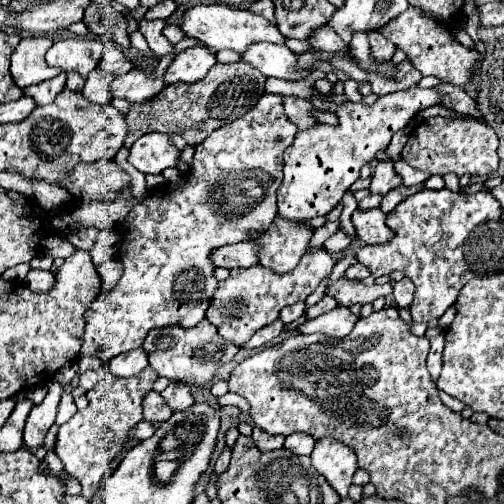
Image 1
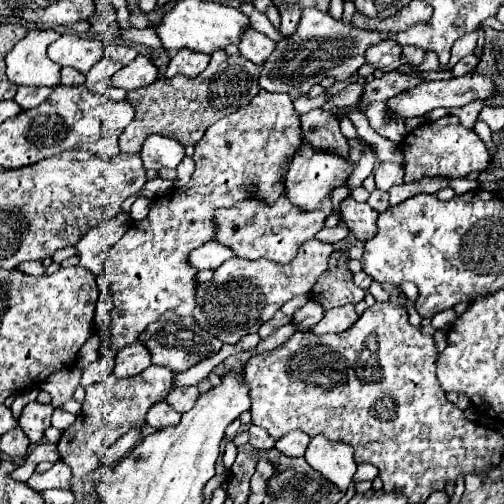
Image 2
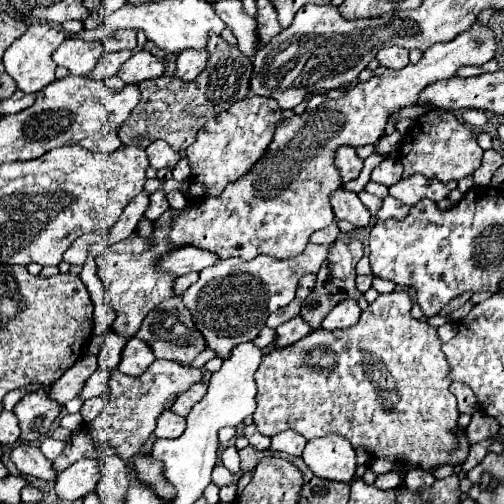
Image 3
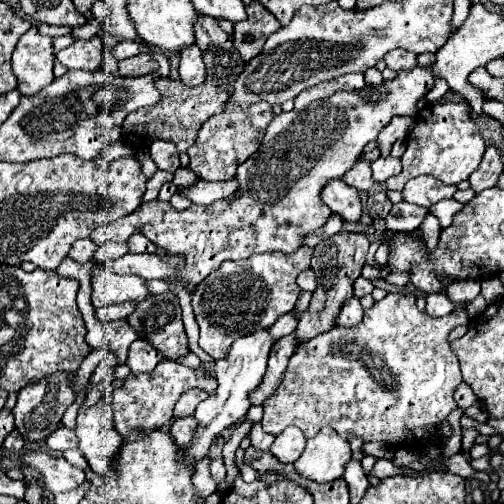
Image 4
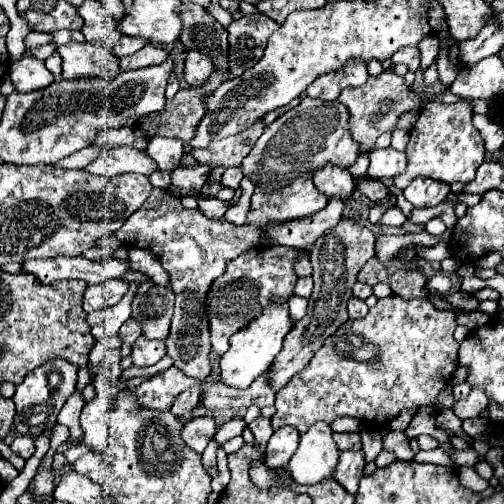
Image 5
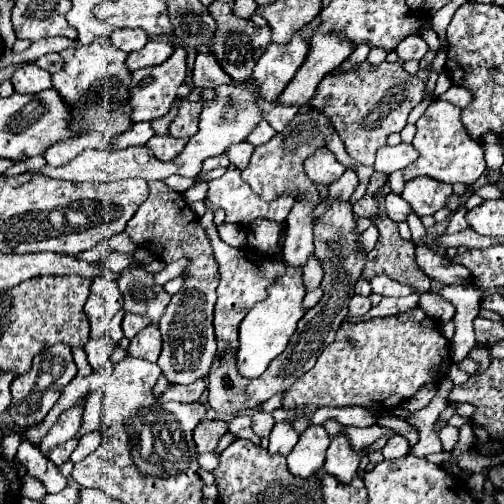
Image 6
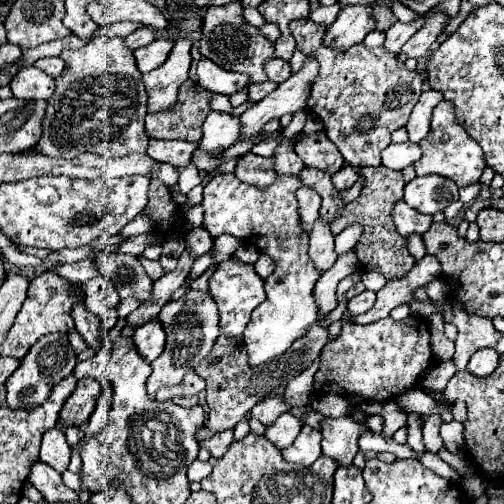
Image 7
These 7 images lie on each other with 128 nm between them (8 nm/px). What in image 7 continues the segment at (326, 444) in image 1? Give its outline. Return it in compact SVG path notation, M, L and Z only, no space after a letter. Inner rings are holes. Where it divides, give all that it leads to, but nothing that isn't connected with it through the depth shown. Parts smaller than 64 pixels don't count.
M302 426L302 432L292 442L292 446L282 450L282 456L284 456L286 462L296 462L296 464L310 466L322 454L320 440L322 440L322 434L316 428Z

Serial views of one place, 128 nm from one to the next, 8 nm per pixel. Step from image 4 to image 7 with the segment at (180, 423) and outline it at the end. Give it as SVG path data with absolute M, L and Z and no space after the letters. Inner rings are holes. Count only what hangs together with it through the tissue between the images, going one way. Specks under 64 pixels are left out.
M226 430L226 432L220 432L220 434L212 436L210 440L202 442L200 446L208 448L208 452L210 452L212 456L224 456L224 452L228 450L228 446L230 446L232 442L234 442L234 432L232 432L232 430Z

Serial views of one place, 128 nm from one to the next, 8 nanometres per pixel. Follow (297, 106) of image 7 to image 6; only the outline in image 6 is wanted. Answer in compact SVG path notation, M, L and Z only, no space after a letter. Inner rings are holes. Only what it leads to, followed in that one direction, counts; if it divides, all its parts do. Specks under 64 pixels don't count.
M336 32L316 34L308 44L308 60L298 68L292 84L280 94L280 106L304 106L316 92L318 82L328 72L336 70L356 48L346 36L336 36Z

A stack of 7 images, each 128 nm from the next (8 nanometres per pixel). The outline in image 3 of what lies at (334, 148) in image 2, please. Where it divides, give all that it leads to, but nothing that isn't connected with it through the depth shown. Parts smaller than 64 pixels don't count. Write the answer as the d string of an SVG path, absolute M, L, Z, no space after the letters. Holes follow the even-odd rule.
M348 146L338 148L334 162L336 162L336 166L338 166L340 174L342 174L342 184L348 184L350 180L354 180L362 170L362 162L356 156L356 150L348 148Z

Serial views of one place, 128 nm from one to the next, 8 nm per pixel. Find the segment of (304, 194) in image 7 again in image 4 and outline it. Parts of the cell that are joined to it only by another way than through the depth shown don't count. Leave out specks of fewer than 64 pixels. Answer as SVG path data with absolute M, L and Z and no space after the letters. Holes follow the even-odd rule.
M306 268L306 270L300 272L300 276L298 276L298 286L300 286L300 290L314 292L314 288L316 288L316 274L314 274L310 268Z

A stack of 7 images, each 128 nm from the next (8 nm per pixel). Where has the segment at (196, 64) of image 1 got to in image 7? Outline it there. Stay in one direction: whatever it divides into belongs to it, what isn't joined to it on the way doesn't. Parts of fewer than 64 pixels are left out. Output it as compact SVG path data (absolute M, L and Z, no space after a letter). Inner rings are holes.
M202 58L198 62L198 84L210 92L232 96L232 94L244 90L250 84L250 78L246 74L228 72L228 70L216 66L214 62L210 62L208 58Z

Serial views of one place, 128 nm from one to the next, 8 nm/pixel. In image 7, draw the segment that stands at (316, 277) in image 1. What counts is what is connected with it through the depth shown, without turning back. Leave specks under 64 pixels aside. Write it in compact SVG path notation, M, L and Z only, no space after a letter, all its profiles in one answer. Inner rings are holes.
M226 260L218 266L218 270L212 274L210 278L210 294L218 304L220 310L220 328L224 334L228 336L242 336L252 310L266 300L266 292L264 292L264 282L262 278L254 272L254 268L250 264L242 264L236 260Z

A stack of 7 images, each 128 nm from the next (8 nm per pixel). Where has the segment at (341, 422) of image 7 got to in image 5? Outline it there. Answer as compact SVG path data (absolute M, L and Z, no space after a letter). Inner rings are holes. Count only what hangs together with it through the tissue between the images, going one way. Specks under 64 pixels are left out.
M364 450L340 452L340 460L336 464L336 470L332 472L332 478L336 478L336 482L340 482L350 494L356 494L364 464L366 464Z

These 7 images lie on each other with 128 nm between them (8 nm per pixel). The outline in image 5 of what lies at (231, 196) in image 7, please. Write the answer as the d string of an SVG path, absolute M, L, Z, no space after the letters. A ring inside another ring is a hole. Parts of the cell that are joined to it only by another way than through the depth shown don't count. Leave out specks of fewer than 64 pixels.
M228 168L228 170L222 174L222 186L224 186L224 188L238 190L238 188L240 188L240 180L242 180L242 178L244 178L242 168ZM272 300L268 308L264 308L256 320L252 320L252 324L244 326L240 332L236 332L236 336L232 336L230 348L220 362L222 382L236 388L248 388L260 374L264 374L270 368L276 354L282 350L284 336L290 332L292 326L294 320L288 312L288 300Z

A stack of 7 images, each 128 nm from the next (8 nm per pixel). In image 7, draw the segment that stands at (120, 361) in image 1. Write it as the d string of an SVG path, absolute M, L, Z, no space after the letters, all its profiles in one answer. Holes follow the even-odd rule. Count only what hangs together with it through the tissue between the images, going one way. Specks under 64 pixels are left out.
M148 322L140 328L136 328L132 338L136 342L136 348L138 348L140 356L146 362L156 360L162 354L164 344L166 344L166 334L164 334L164 328L162 328L160 322Z

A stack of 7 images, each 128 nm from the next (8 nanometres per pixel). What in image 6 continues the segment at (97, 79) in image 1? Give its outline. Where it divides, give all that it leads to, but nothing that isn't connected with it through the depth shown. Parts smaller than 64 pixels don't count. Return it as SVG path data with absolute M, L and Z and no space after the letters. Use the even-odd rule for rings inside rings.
M122 28L110 34L112 42L116 48L124 50L124 52L134 52L144 48L144 44L148 42L148 34L140 28Z

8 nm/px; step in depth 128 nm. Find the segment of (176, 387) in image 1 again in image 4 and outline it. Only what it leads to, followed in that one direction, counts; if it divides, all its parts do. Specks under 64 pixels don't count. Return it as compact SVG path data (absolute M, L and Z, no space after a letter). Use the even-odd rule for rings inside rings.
M198 388L184 392L184 394L178 398L176 406L174 406L174 418L192 416L194 410L196 410L196 406L198 406L206 396L208 396L208 394L206 394L204 390L198 390Z

